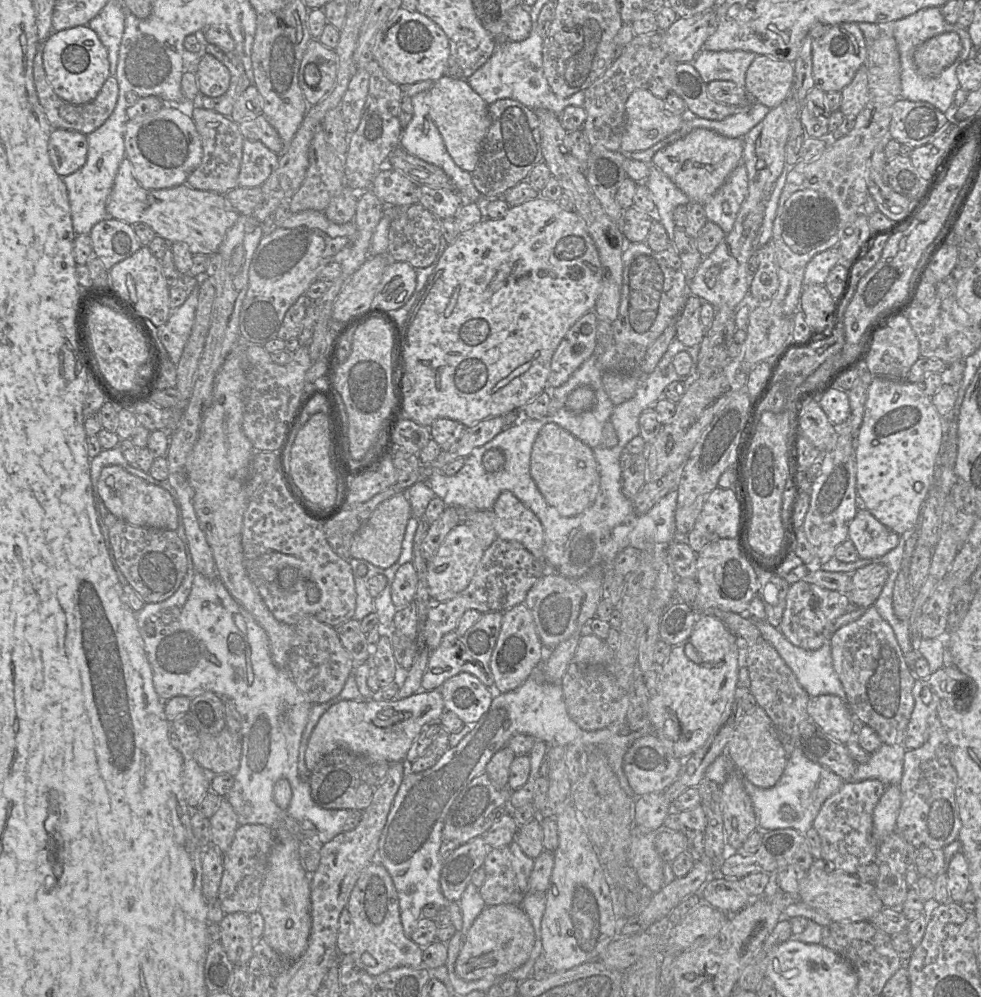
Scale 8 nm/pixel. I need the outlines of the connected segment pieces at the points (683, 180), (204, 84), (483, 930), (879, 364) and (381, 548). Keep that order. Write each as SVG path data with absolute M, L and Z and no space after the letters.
M696 128L683 138L658 150L652 163L666 174L691 200L705 203L743 161L743 139L723 136L713 130Z
M206 53L198 65L196 79L200 96L219 97L229 88L230 72L217 58Z
M520 905L488 906L478 915L463 941L455 962L455 973L465 981L500 976L523 965L534 947L535 933L530 918Z
M897 312L890 316L886 325L874 332L862 366L873 377L906 379L911 367L920 357L919 340L906 314Z
M398 493L382 502L353 537L350 544L351 557L365 560L379 568L391 567L400 557L402 541L411 517L411 506L405 493Z

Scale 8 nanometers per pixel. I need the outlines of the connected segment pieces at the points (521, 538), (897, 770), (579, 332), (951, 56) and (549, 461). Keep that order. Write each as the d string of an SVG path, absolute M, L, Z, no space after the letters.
M503 491L492 511L497 538L522 544L537 559L544 558L544 530L536 515L510 491Z
M882 744L865 764L857 764L850 781L878 779L885 786L899 785L903 775L906 749L903 745Z
M589 311L567 331L553 354L548 387L563 385L592 356L597 344L597 321L595 311Z
M948 32L934 36L919 45L913 54L917 72L924 77L936 77L952 65L962 50L958 34Z
M555 423L545 424L532 448L531 477L545 501L562 517L574 517L591 506L599 492L600 476L593 450Z

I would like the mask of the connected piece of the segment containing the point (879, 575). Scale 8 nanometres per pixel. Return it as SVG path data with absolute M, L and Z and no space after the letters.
M872 562L851 574L852 589L845 593L851 604L867 609L873 606L888 578L888 569L880 562Z

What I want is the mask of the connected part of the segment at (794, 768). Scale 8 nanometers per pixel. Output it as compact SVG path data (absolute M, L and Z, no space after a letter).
M801 748L788 756L787 764L778 783L768 789L755 786L744 778L746 792L751 798L761 831L792 828L805 835L813 827L823 803L835 794L845 781L831 770L810 761Z

